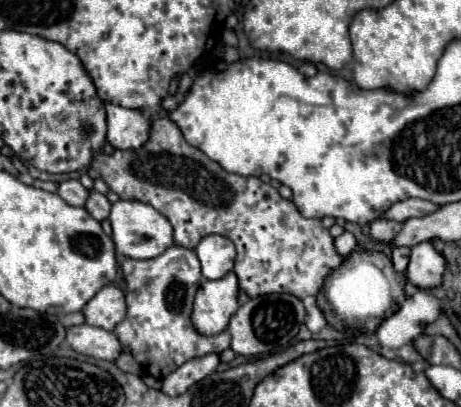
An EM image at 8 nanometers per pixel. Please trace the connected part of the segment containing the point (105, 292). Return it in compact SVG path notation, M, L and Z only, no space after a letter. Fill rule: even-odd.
M104 286L82 310L86 316L86 324L104 328L112 332L116 324L120 324L126 316L124 294L116 286Z

